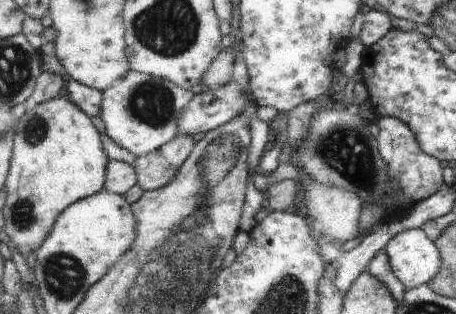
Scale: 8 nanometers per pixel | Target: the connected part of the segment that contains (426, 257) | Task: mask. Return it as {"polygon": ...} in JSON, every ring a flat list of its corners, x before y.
{"polygon":[[403,228,384,247,386,262,405,290,426,284,440,268,435,244,421,228]]}

